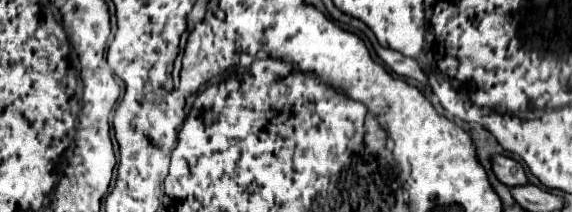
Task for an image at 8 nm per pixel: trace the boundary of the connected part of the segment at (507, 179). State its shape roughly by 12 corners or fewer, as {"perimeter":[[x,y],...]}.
{"perimeter":[[492,155],[492,173],[504,185],[528,183],[518,161]]}

